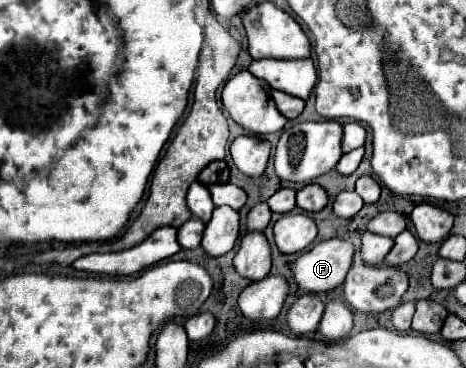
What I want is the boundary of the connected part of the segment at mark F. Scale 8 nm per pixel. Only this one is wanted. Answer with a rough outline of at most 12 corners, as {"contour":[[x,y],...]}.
{"contour":[[332,238],[292,264],[298,288],[320,294],[338,288],[354,246]]}

